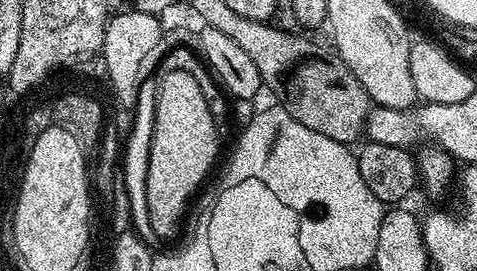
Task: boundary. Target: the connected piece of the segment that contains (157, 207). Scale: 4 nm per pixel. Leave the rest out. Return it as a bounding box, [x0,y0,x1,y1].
[146,70,218,237]

